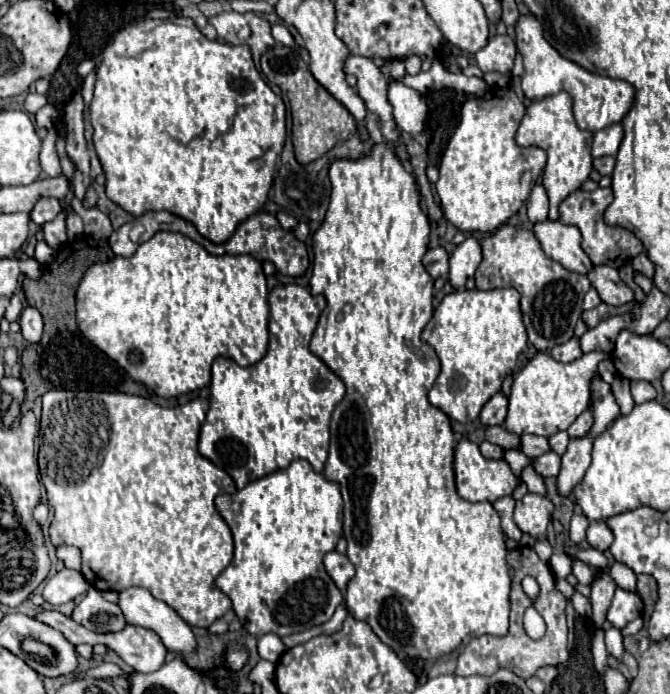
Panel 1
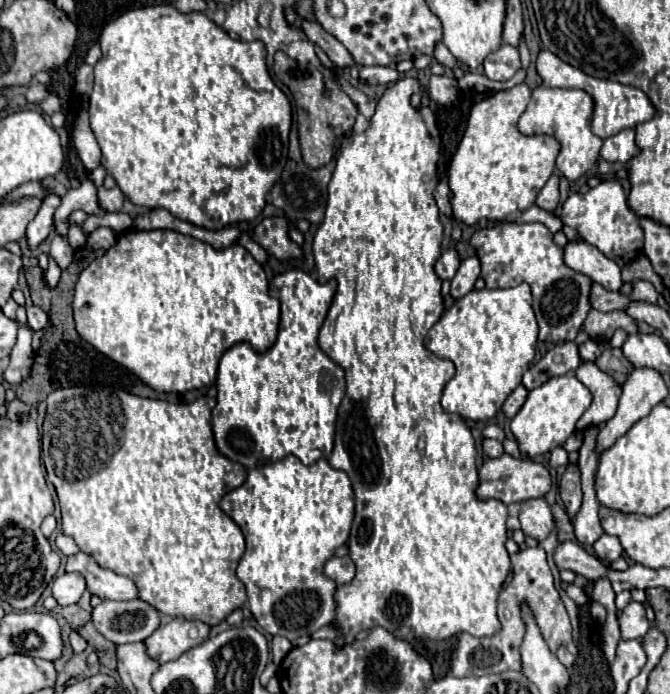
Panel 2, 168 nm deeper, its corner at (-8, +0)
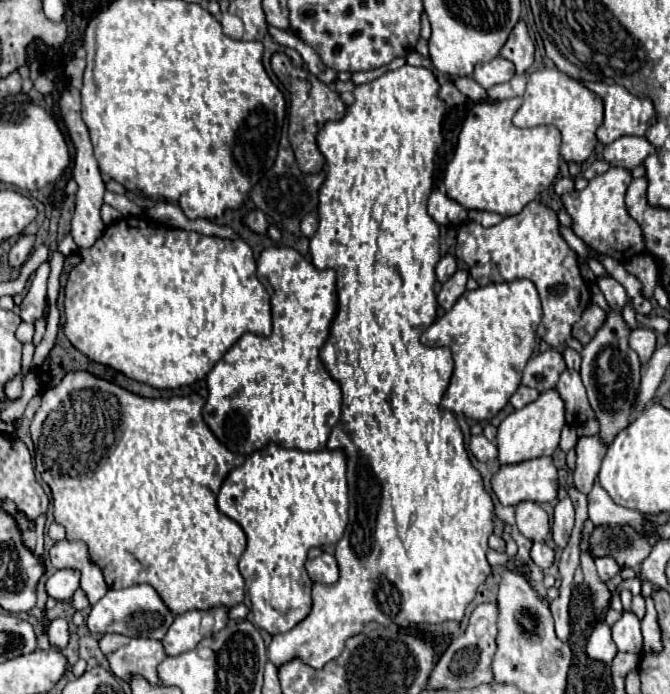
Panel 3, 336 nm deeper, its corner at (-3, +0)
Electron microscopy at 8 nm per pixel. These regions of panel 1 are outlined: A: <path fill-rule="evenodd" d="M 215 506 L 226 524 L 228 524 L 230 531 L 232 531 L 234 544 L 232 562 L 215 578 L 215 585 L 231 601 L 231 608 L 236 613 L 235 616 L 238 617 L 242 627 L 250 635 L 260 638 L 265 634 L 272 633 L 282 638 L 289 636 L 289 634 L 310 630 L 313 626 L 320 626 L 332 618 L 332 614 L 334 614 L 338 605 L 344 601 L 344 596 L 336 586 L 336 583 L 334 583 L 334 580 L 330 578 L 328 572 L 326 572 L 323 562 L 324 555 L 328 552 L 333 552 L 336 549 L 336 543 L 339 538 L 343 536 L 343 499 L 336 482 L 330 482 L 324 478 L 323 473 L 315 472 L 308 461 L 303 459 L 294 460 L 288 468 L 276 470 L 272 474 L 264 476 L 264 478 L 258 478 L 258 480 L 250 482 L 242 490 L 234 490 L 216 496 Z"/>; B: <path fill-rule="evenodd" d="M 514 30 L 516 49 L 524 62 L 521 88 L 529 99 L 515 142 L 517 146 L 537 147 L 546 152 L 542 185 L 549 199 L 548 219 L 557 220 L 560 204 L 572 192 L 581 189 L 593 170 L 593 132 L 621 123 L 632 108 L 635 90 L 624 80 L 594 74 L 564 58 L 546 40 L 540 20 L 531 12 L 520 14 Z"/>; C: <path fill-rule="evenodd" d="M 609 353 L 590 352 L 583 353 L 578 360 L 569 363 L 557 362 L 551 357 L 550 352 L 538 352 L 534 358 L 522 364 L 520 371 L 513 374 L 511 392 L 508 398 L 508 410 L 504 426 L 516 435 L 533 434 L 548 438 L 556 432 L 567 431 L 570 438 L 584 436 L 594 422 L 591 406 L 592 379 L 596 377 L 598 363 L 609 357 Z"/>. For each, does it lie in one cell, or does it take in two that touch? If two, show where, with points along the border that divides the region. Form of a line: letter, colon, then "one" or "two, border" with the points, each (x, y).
A: one
B: two, border (529, 102), (563, 90), (571, 98), (575, 123), (592, 133)
C: two, border (590, 404), (577, 417), (567, 430)

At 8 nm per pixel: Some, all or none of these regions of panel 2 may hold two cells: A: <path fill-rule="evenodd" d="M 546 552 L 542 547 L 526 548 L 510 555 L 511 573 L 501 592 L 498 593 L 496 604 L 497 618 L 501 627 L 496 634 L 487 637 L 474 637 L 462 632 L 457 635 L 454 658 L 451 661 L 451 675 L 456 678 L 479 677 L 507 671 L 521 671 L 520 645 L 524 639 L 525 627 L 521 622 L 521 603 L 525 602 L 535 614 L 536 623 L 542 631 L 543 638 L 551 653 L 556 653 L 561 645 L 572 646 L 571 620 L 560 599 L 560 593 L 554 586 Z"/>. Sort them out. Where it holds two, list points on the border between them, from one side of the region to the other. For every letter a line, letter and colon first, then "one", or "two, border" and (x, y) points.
A: one

